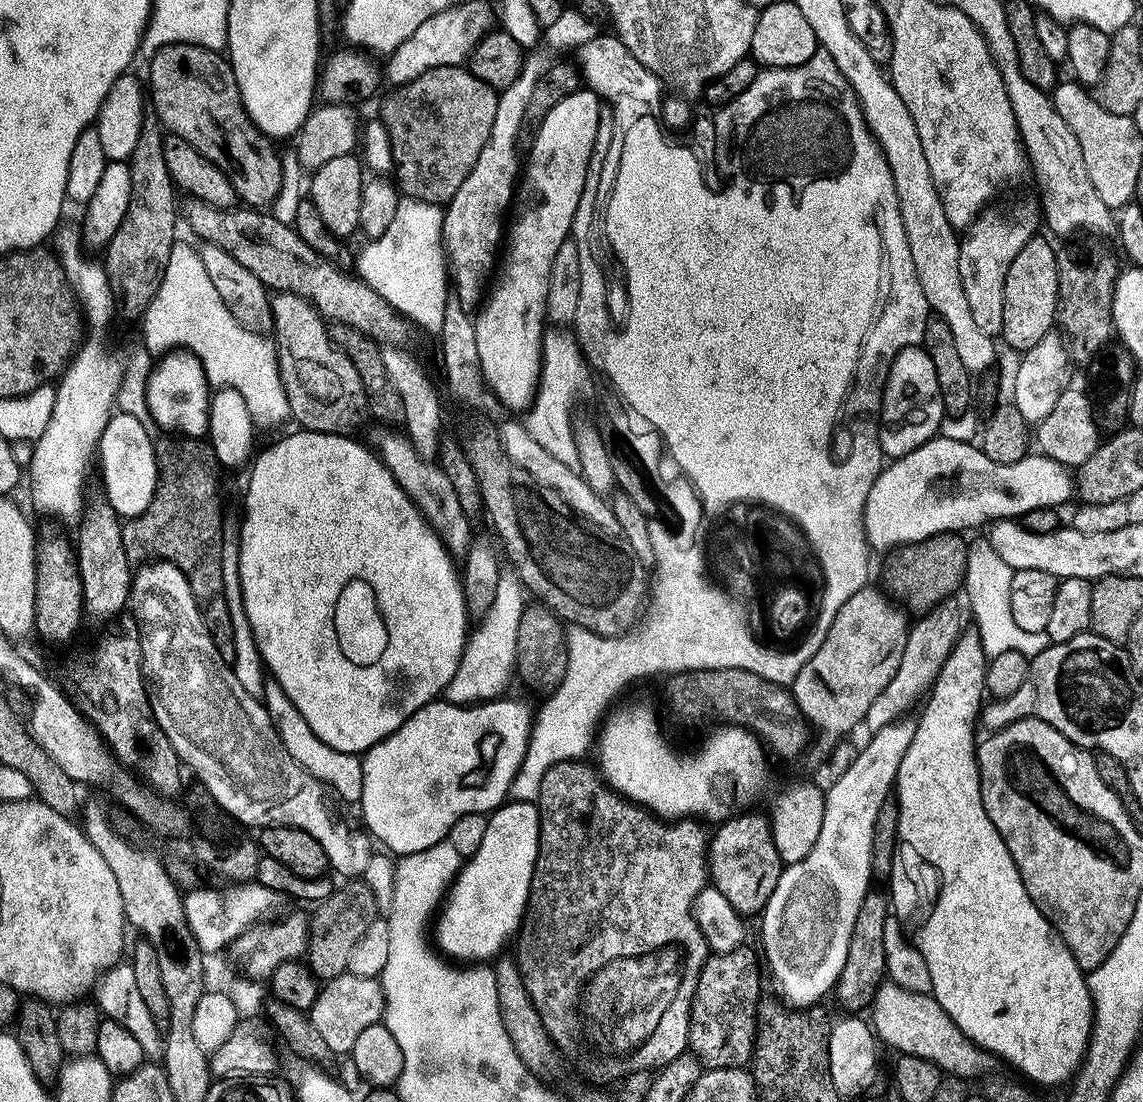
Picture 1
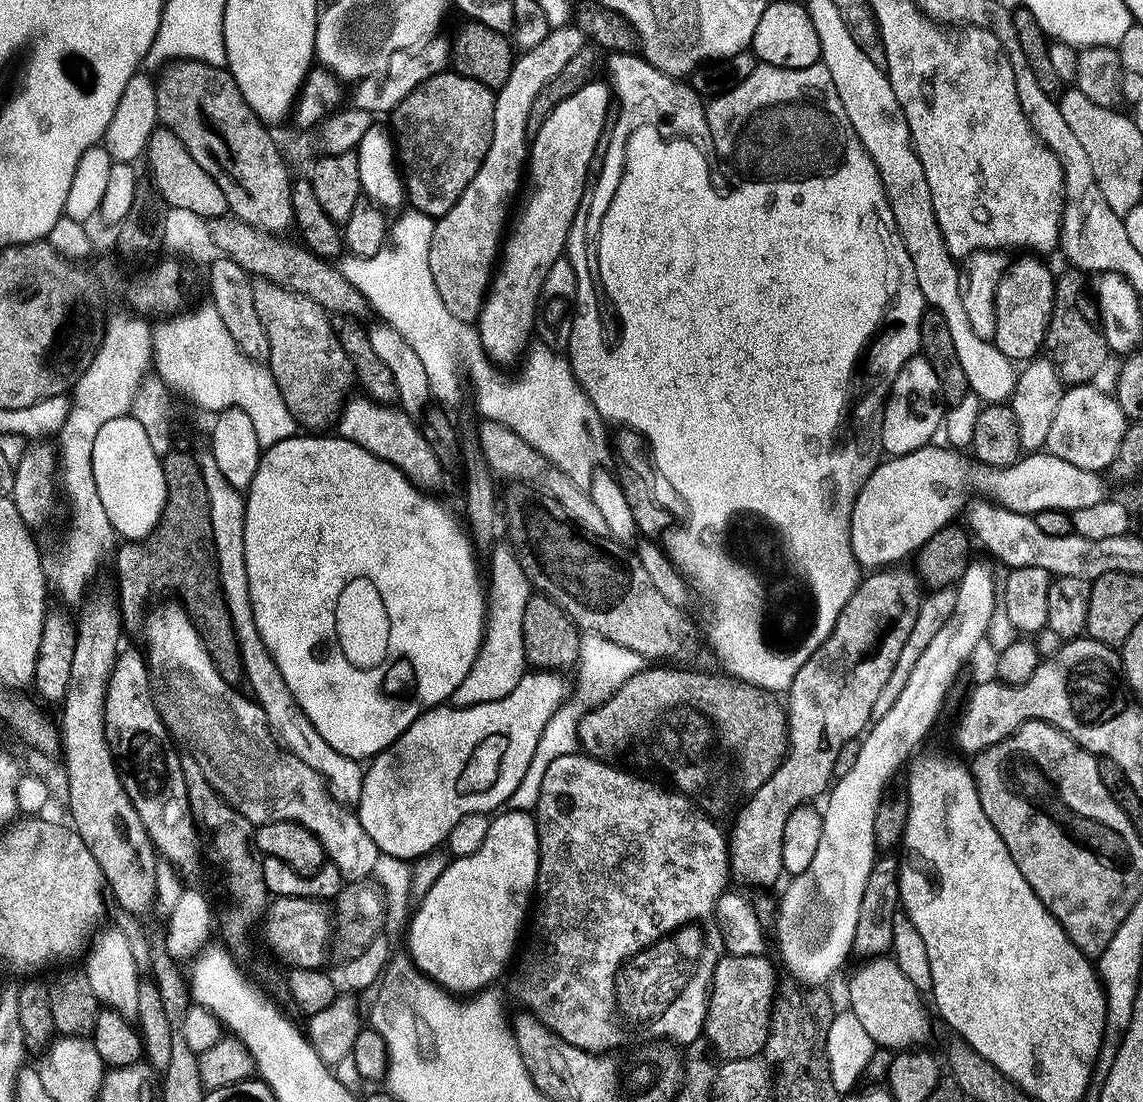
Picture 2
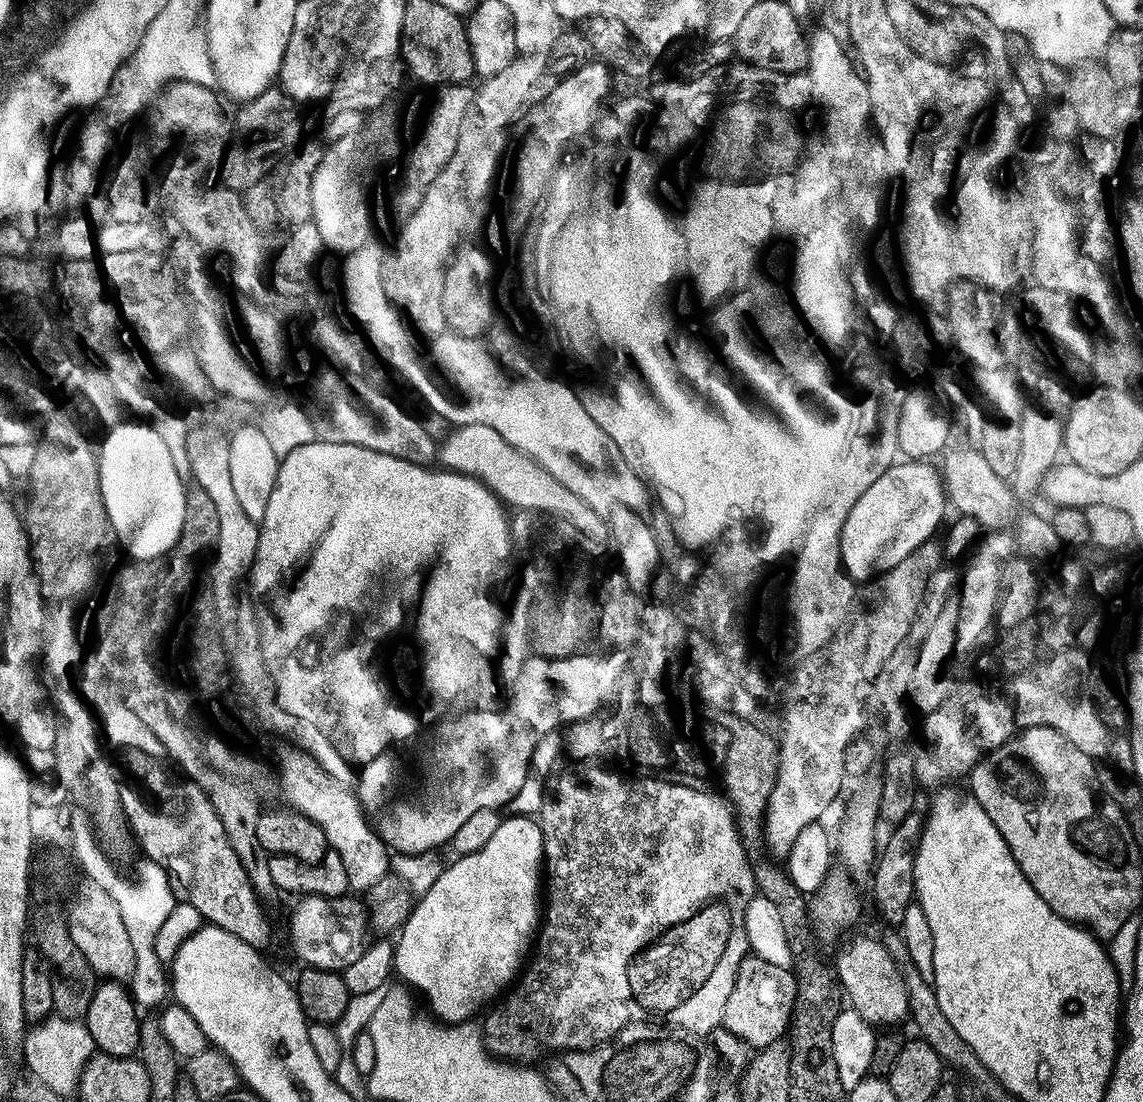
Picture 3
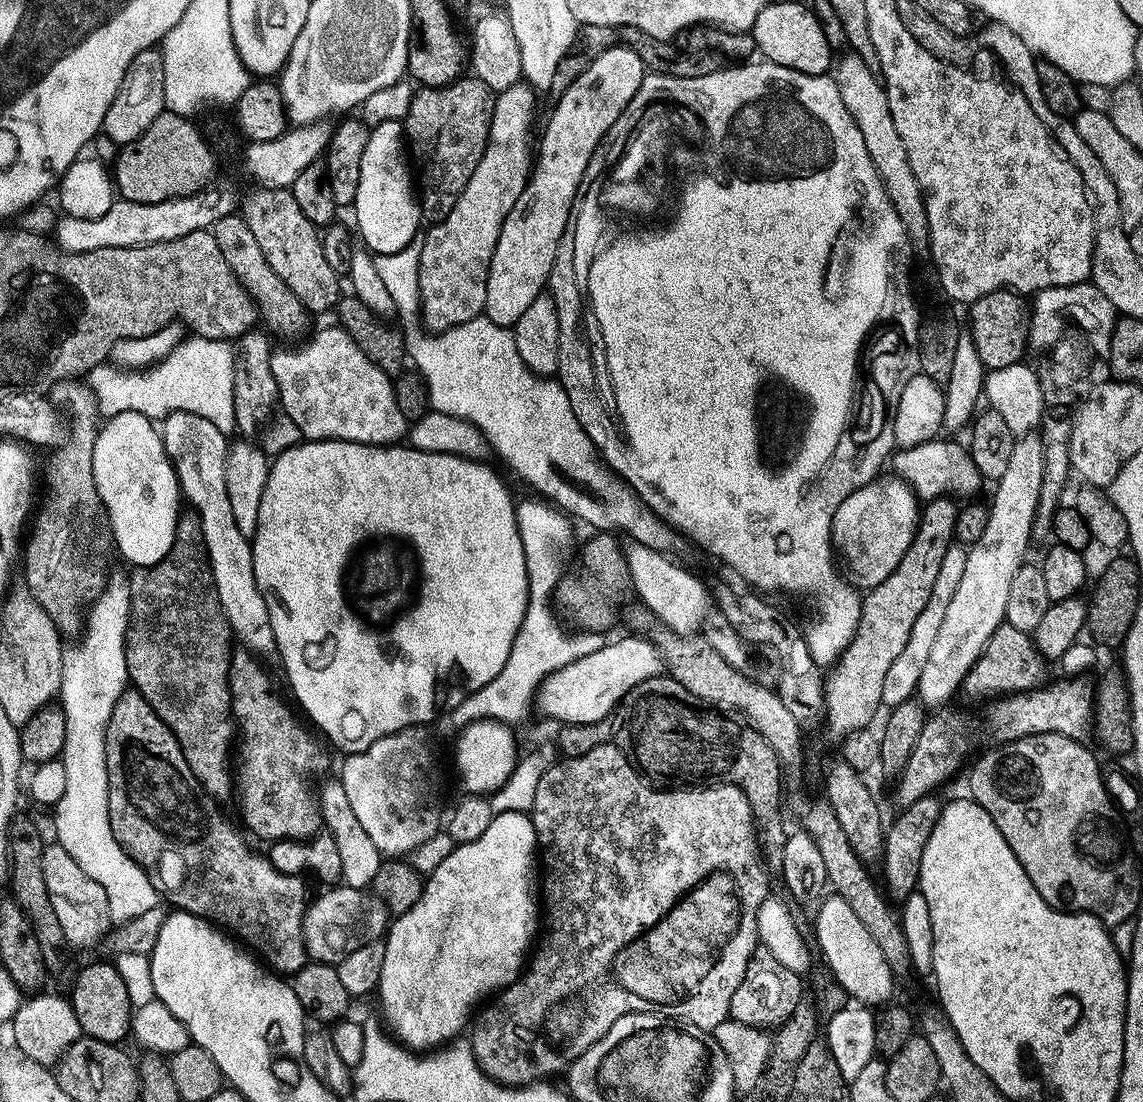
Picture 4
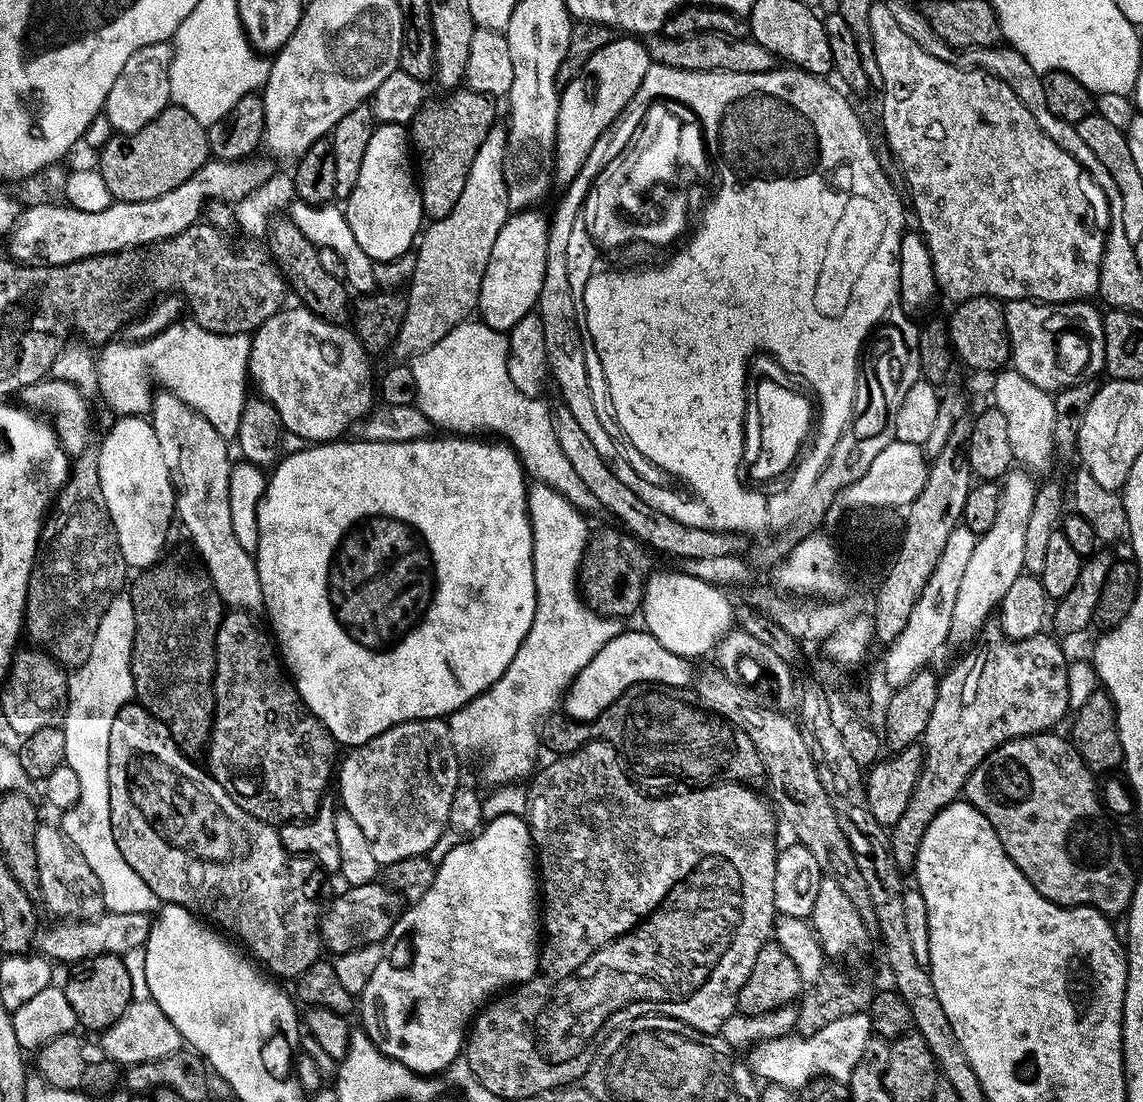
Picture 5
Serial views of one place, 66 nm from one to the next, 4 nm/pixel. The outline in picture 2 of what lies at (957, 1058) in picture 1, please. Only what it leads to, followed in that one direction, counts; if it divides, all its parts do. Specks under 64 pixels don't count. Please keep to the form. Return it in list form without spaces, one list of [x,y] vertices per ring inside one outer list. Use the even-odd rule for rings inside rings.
[[[887,955],[863,961],[859,966],[861,968],[855,970],[848,984],[848,998],[850,1000],[848,1006],[858,1018],[858,1022],[862,1022],[863,1029],[870,1034],[874,1044],[881,1049],[884,1047],[892,1048],[891,1050],[916,1050],[927,1045],[924,1043],[932,1036],[933,1013],[930,1008],[930,1013],[928,1013],[928,1008],[924,1005],[925,997],[916,989],[914,982],[910,982],[910,978],[906,978],[906,974],[902,974],[902,970],[896,965],[895,960]]]

